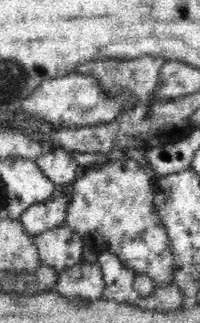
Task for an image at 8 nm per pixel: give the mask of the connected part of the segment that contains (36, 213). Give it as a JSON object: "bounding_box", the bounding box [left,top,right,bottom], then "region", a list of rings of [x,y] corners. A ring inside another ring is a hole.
{"bounding_box":[19,185,69,238],"region":[[[57,185],[50,200],[28,207],[19,219],[25,232],[32,238],[46,229],[60,226],[65,222],[69,204],[69,188]]]}

